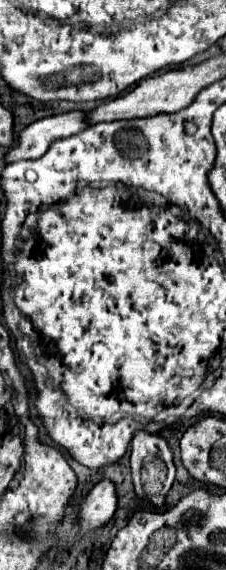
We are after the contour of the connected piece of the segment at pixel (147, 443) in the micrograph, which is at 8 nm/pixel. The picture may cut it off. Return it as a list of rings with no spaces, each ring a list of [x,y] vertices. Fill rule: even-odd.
[[[141,430],[135,434],[135,438],[131,442],[131,476],[133,476],[133,484],[135,484],[135,494],[141,500],[145,500],[145,492],[143,492],[143,484],[141,484],[141,466],[147,456],[157,456],[165,464],[167,462],[171,464],[171,460],[173,460],[171,450],[161,436]]]

